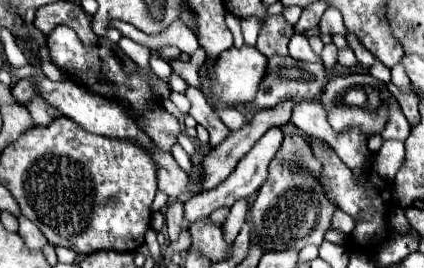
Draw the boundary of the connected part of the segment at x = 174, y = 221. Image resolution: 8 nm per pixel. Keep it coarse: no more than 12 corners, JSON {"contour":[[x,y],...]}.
{"contour":[[176,201],[166,209],[166,225],[170,241],[182,231],[180,207]]}

